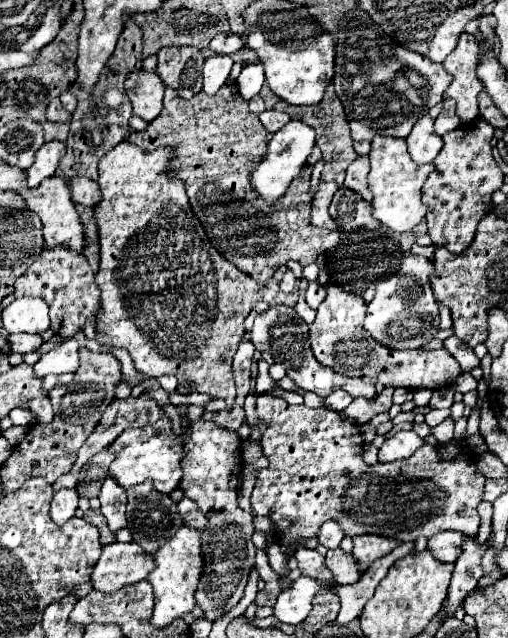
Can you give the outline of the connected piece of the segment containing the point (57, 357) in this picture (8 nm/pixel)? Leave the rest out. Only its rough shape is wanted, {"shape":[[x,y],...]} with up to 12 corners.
{"shape":[[64,341],[34,365],[36,375],[74,373],[80,343]]}

